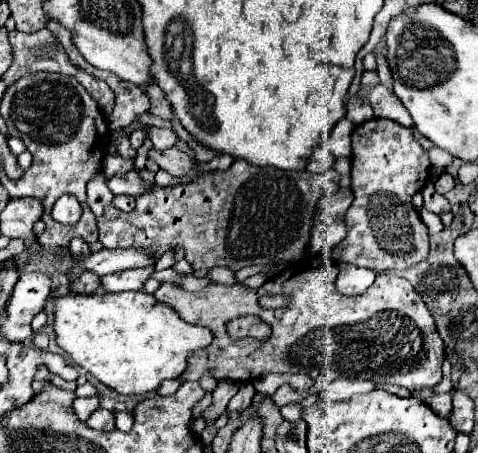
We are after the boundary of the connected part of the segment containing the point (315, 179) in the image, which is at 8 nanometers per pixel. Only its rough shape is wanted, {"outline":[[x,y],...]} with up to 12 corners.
{"outline":[[256,167],[158,187],[128,213],[90,179],[106,249],[194,269],[298,261],[338,183]]}

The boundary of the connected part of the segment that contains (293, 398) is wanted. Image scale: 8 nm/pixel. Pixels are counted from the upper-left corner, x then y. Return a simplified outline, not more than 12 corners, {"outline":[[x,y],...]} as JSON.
{"outline":[[290,385],[278,387],[272,401],[278,407],[302,403],[308,393],[298,393]]}

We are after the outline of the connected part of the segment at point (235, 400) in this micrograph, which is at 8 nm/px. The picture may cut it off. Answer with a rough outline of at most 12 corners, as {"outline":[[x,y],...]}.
{"outline":[[250,381],[240,383],[228,411],[250,407],[254,393]]}

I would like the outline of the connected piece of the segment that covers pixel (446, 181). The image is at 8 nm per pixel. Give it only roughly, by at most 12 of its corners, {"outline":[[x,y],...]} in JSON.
{"outline":[[442,173],[434,187],[442,195],[454,187],[450,173]]}

